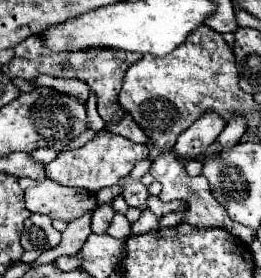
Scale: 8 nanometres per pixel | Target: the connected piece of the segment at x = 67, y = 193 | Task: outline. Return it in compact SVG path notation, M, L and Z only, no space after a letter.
M36 180L34 188L26 190L26 208L30 212L46 214L64 222L76 220L86 212L98 208L96 196L88 190L60 186L52 180Z

